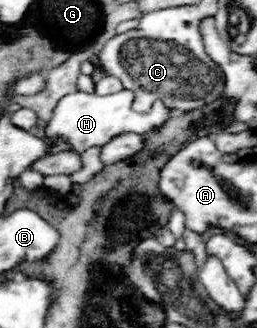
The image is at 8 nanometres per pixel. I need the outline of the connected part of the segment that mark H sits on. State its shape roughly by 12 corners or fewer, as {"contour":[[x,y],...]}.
{"contour":[[134,92],[64,96],[48,138],[74,152],[104,146],[124,132],[148,134],[170,118],[156,100],[132,110]]}

